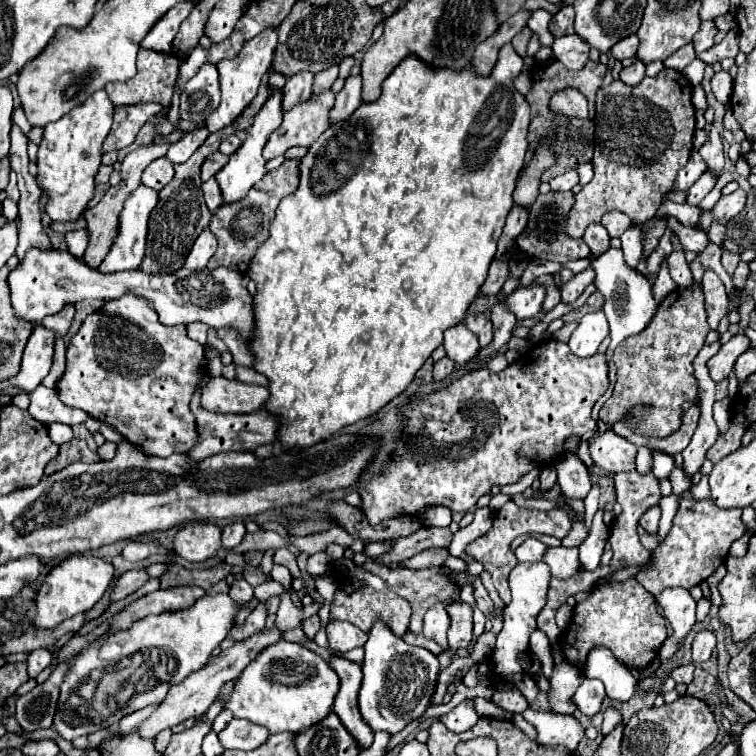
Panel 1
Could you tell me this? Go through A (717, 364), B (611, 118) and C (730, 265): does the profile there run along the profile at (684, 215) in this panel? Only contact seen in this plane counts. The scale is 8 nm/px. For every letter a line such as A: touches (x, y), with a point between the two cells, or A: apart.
A: apart
B: touches (658, 208)
C: apart

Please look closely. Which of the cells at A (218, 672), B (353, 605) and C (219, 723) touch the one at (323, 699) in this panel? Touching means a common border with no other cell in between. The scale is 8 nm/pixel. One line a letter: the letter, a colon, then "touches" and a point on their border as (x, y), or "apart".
A: touches (257, 656)
B: apart
C: touches (230, 712)

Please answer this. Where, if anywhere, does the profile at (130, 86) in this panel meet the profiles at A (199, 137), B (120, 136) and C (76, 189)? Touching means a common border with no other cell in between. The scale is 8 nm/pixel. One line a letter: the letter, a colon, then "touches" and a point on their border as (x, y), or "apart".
A: apart
B: touches (139, 103)
C: touches (108, 98)

